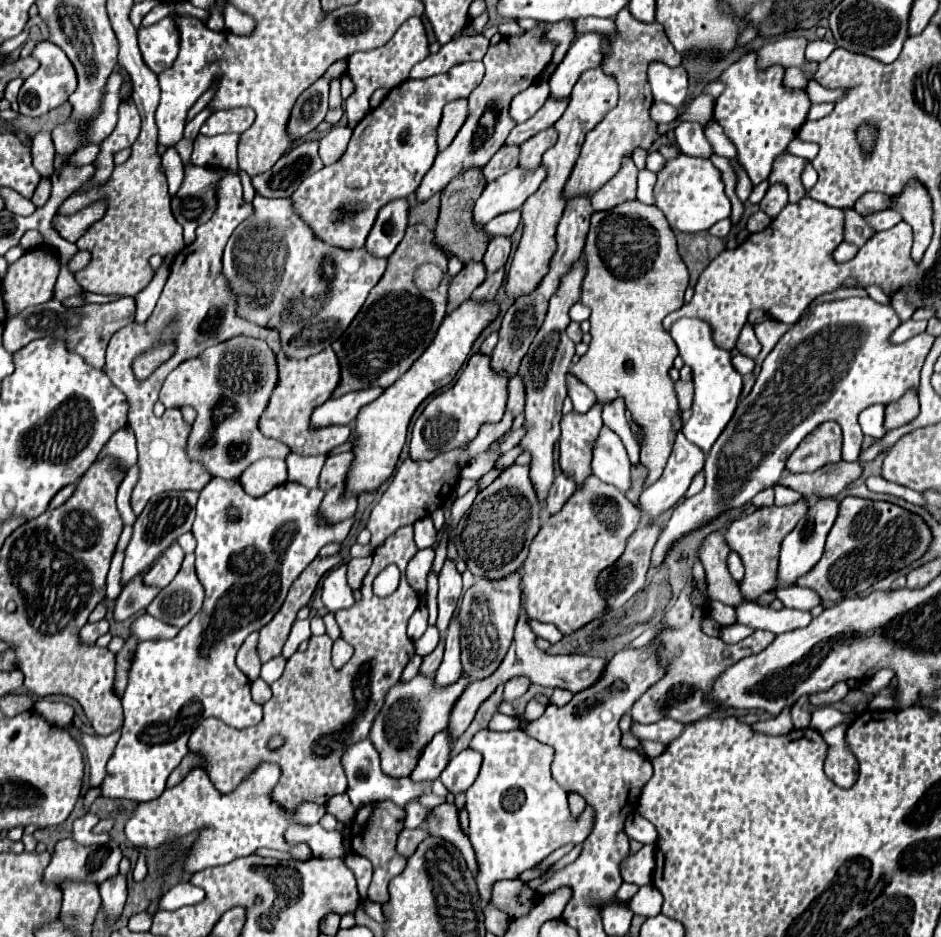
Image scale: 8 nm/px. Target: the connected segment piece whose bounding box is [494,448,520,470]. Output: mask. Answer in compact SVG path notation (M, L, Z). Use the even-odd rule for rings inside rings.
M512 448L510 452L504 452L500 458L498 458L498 462L494 464L494 470L502 470L502 468L508 468L514 460L516 460L516 456L520 454L520 448Z

